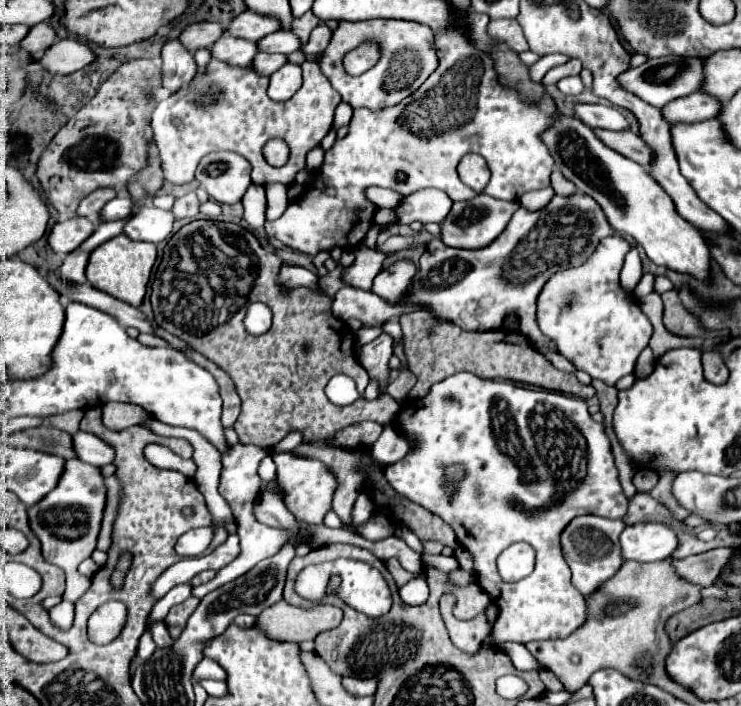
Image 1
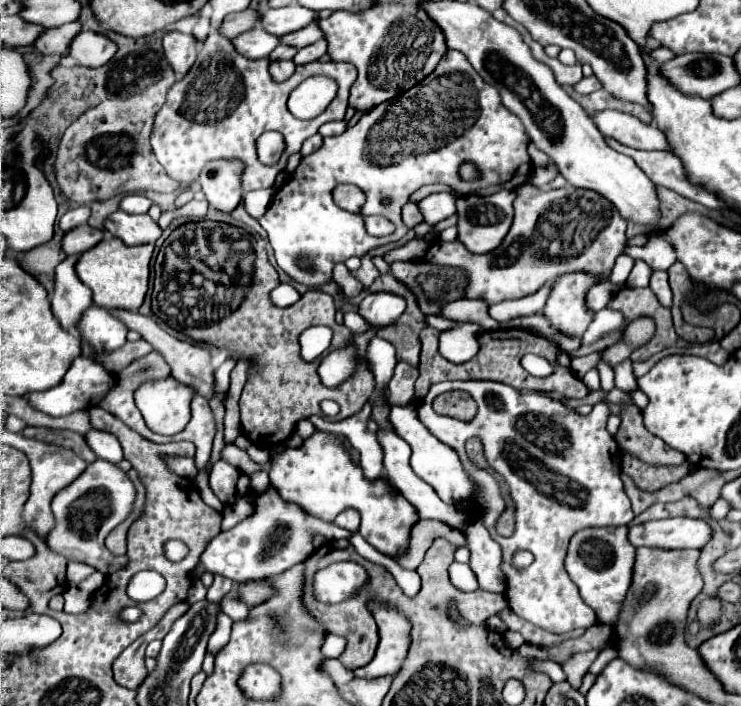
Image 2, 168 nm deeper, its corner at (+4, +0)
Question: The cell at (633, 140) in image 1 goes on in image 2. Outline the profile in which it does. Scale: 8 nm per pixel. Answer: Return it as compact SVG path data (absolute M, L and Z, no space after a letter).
M607 137L607 143L631 157L637 167L659 187L667 187L671 191L677 191L679 195L687 197L687 199L693 199L709 209L723 209L725 205L721 205L721 201L717 201L717 197L711 197L707 193L697 193L697 189L693 189L689 185L689 181L685 181L685 173L681 169L681 161L677 161L677 157L673 157L671 151L643 151L643 149L633 149L633 147L627 147L627 145L621 145L619 141Z

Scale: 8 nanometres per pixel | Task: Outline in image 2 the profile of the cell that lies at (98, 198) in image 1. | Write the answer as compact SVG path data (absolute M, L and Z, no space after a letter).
M87 205L75 207L75 209L69 209L69 211L61 217L59 227L61 227L61 231L69 231L69 229L73 229L73 227L77 227L77 225L85 225L85 223L89 221L89 217L91 217L91 207L87 207Z

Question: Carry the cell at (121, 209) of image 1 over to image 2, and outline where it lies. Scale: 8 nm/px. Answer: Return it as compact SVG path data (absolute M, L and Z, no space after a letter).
M129 193L119 203L119 209L125 213L147 213L149 207L151 207L151 201L139 193Z

